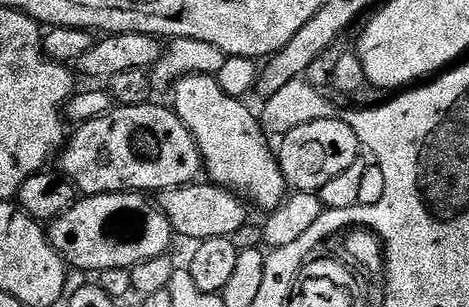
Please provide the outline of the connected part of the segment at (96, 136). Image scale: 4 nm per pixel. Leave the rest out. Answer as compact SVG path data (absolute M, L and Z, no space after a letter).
M148 104L141 106L116 105L97 120L80 122L74 127L58 155L63 177L75 185L80 195L122 194L124 192L158 192L174 186L188 185L200 177L203 157L189 128L175 114L174 109Z

